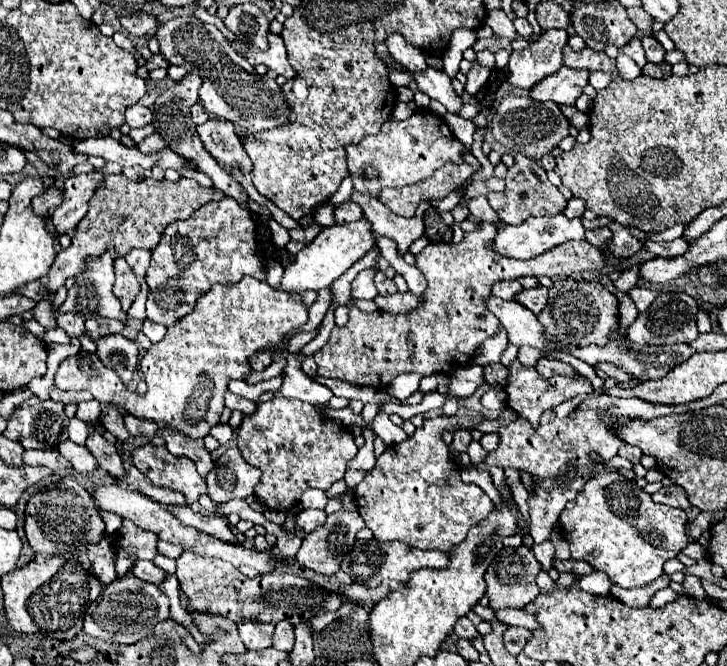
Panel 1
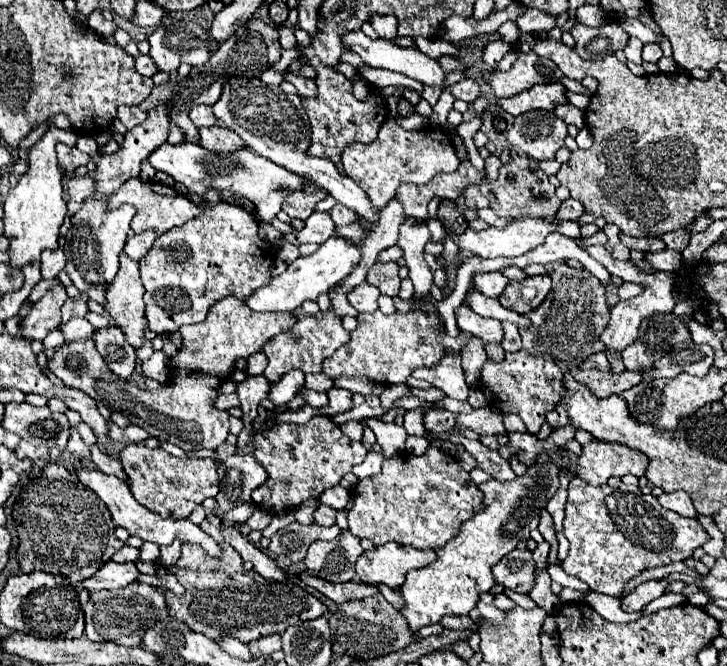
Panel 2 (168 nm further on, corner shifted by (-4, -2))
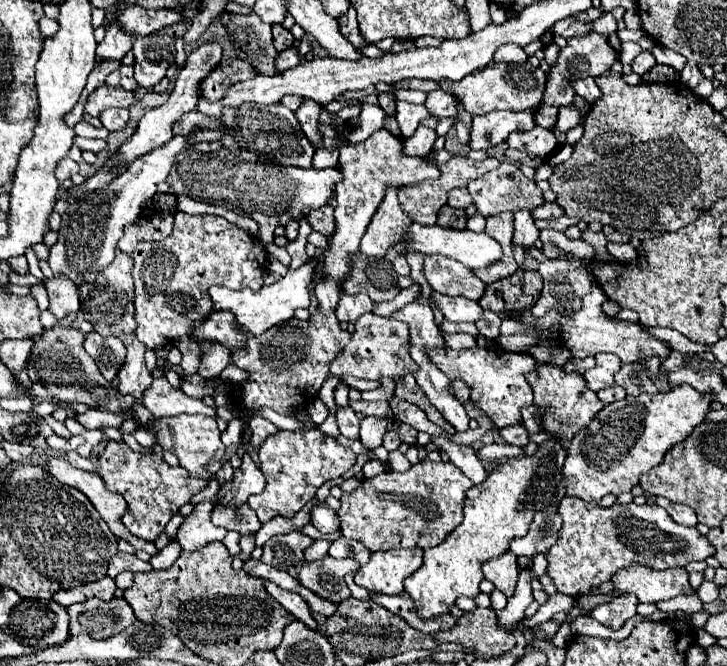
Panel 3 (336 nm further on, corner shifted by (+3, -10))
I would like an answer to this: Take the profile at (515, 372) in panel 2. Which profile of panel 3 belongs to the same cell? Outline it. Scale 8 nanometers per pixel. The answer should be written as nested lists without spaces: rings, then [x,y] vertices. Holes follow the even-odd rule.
[[[443,346],[437,352],[425,350],[425,354],[429,354],[429,360],[433,360],[435,366],[449,378],[449,386],[447,386],[449,394],[455,396],[453,380],[455,378],[463,380],[471,390],[469,400],[475,406],[479,406],[497,424],[497,428],[517,424],[521,420],[521,408],[533,404],[533,390],[527,384],[525,374],[535,370],[535,360],[525,352],[521,354],[505,352],[499,346],[491,346],[489,350],[479,348],[479,346],[465,348],[465,350],[453,350],[449,346]]]

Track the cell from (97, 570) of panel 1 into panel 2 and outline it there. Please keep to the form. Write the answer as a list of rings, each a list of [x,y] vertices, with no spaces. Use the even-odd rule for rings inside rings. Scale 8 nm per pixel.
[[[108,560],[92,578],[84,580],[82,586],[88,592],[98,592],[98,590],[118,590],[124,588],[140,578],[140,572],[134,562],[124,562],[118,564],[114,560]]]

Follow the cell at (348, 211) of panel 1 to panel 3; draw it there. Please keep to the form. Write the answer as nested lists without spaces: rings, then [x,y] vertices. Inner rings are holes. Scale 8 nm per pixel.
[[[327,204],[321,210],[313,210],[313,214],[307,216],[307,222],[315,232],[321,232],[323,236],[333,236],[333,230],[335,230],[333,206]]]

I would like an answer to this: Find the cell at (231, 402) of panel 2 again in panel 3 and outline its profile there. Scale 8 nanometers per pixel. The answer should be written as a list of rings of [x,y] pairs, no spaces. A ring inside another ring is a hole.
[[[165,376],[155,378],[153,384],[143,392],[143,406],[155,418],[167,418],[167,416],[177,416],[177,414],[215,416],[215,408],[209,408],[201,400],[189,398],[183,390],[173,388]]]

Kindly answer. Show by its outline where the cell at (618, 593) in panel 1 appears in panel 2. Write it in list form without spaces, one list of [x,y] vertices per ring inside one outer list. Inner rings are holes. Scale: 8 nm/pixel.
[[[668,574],[660,580],[652,580],[652,582],[644,582],[640,586],[636,586],[628,596],[622,598],[622,608],[626,612],[638,612],[638,610],[644,610],[646,604],[650,604],[654,598],[662,596],[666,592],[666,588],[672,584],[672,582],[684,582],[686,585],[695,584],[702,589],[702,581],[688,574]]]

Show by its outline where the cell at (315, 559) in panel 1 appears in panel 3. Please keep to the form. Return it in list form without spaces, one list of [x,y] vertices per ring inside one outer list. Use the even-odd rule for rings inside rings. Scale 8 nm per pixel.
[[[325,556],[323,560],[303,564],[299,572],[299,582],[317,596],[339,604],[351,596],[347,584],[343,582],[343,576],[347,572],[357,572],[357,568],[359,564],[351,558],[335,560],[331,556]]]

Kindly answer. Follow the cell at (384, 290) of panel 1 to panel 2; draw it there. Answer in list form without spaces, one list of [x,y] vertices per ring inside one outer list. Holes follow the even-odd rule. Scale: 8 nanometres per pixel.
[[[376,262],[366,276],[368,284],[374,284],[382,294],[396,296],[400,292],[400,278],[398,278],[398,264],[396,262]]]

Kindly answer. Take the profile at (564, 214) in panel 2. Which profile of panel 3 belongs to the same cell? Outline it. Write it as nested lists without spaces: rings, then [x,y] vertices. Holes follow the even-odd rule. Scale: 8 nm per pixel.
[[[545,202],[545,204],[541,204],[537,210],[531,212],[533,218],[559,218],[559,216],[563,216],[563,214],[565,214],[565,212],[561,210],[561,206],[559,206],[557,202]]]

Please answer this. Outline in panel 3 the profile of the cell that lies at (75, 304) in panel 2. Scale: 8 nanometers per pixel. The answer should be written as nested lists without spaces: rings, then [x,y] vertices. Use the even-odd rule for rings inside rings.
[[[55,274],[51,280],[45,280],[45,290],[49,294],[49,310],[57,320],[65,318],[71,312],[79,312],[79,290],[63,274]]]

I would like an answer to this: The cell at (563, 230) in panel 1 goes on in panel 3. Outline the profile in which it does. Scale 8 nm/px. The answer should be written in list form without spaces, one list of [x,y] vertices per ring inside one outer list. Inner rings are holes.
[[[413,222],[409,226],[409,230],[405,232],[405,238],[401,242],[405,244],[407,252],[417,250],[419,254],[441,254],[441,256],[453,258],[457,262],[463,262],[467,268],[473,268],[473,270],[491,266],[493,262],[501,260],[501,246],[491,236],[487,236],[485,232],[475,234],[475,232],[469,232],[467,228],[463,232],[463,230],[449,230],[449,228],[443,228],[439,224],[423,226],[423,224]]]

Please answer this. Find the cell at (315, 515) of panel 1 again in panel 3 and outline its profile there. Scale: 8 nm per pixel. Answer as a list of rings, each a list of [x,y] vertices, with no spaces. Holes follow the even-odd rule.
[[[327,504],[313,506],[313,510],[311,510],[311,522],[323,534],[333,534],[333,532],[339,530],[339,516]]]

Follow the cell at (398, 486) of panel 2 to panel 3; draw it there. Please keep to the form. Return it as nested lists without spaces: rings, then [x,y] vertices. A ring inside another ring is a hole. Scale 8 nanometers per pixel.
[[[423,460],[407,472],[383,472],[375,478],[361,480],[359,488],[347,496],[341,496],[341,508],[337,510],[341,518],[341,534],[363,542],[371,552],[393,550],[393,548],[433,548],[441,544],[449,532],[453,532],[463,520],[465,492],[473,482],[453,464],[453,462],[433,462]]]

